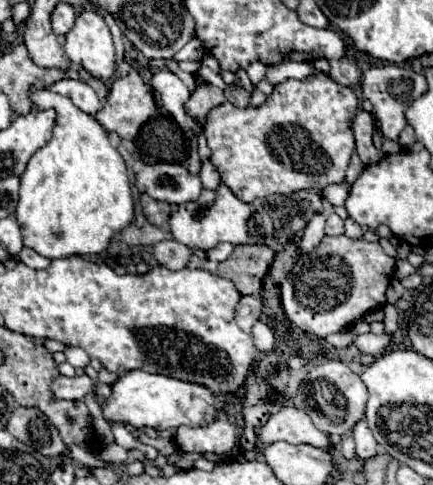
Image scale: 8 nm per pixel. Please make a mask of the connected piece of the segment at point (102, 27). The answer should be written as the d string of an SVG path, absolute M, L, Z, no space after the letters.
M81 11L75 19L73 29L65 35L65 55L81 65L83 69L87 69L93 77L101 77L101 79L109 79L115 73L115 45L113 45L113 37L111 31L105 23L105 19L97 13L97 11Z

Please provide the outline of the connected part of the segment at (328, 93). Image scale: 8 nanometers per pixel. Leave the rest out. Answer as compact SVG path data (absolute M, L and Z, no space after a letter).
M317 73L307 79L287 79L273 87L273 93L263 105L239 109L231 103L221 103L209 111L209 119L203 127L207 145L211 149L211 163L221 175L221 181L243 201L251 203L257 197L267 195L291 195L303 189L321 189L345 179L351 153L355 149L353 131L349 121L357 111L357 95L343 85L337 85L331 77Z

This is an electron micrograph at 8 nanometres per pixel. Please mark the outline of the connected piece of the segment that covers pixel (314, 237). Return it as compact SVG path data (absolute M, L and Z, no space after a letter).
M315 213L311 217L311 221L307 223L307 229L303 233L303 239L301 239L301 251L307 253L311 251L315 245L319 245L321 237L325 235L325 215L323 213Z

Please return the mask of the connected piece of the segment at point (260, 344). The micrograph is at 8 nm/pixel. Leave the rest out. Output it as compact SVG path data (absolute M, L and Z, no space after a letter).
M257 321L253 325L253 331L251 331L251 337L253 337L253 343L259 351L269 351L275 347L275 335L273 335L273 329L261 321Z

